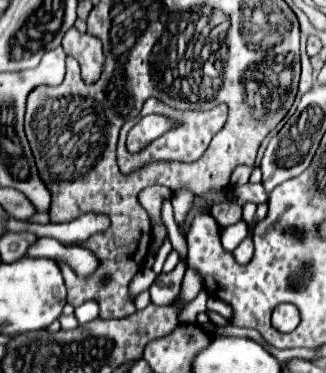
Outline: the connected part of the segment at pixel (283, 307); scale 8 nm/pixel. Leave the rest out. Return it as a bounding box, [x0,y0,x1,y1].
[272,304,300,332]

